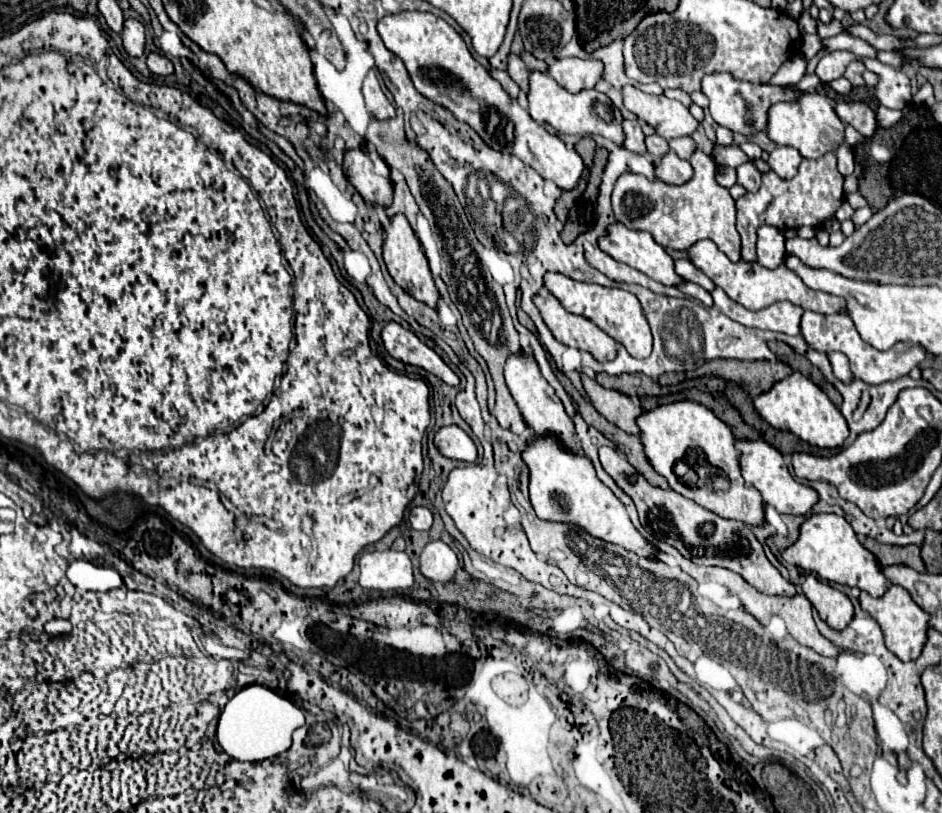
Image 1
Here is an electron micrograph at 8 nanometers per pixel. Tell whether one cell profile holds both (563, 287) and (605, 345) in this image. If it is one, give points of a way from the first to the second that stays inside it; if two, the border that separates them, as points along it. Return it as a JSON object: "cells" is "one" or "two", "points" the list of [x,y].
{"cells":"two","points":[[544,290],[553,294],[567,312],[588,318],[619,344]]}

